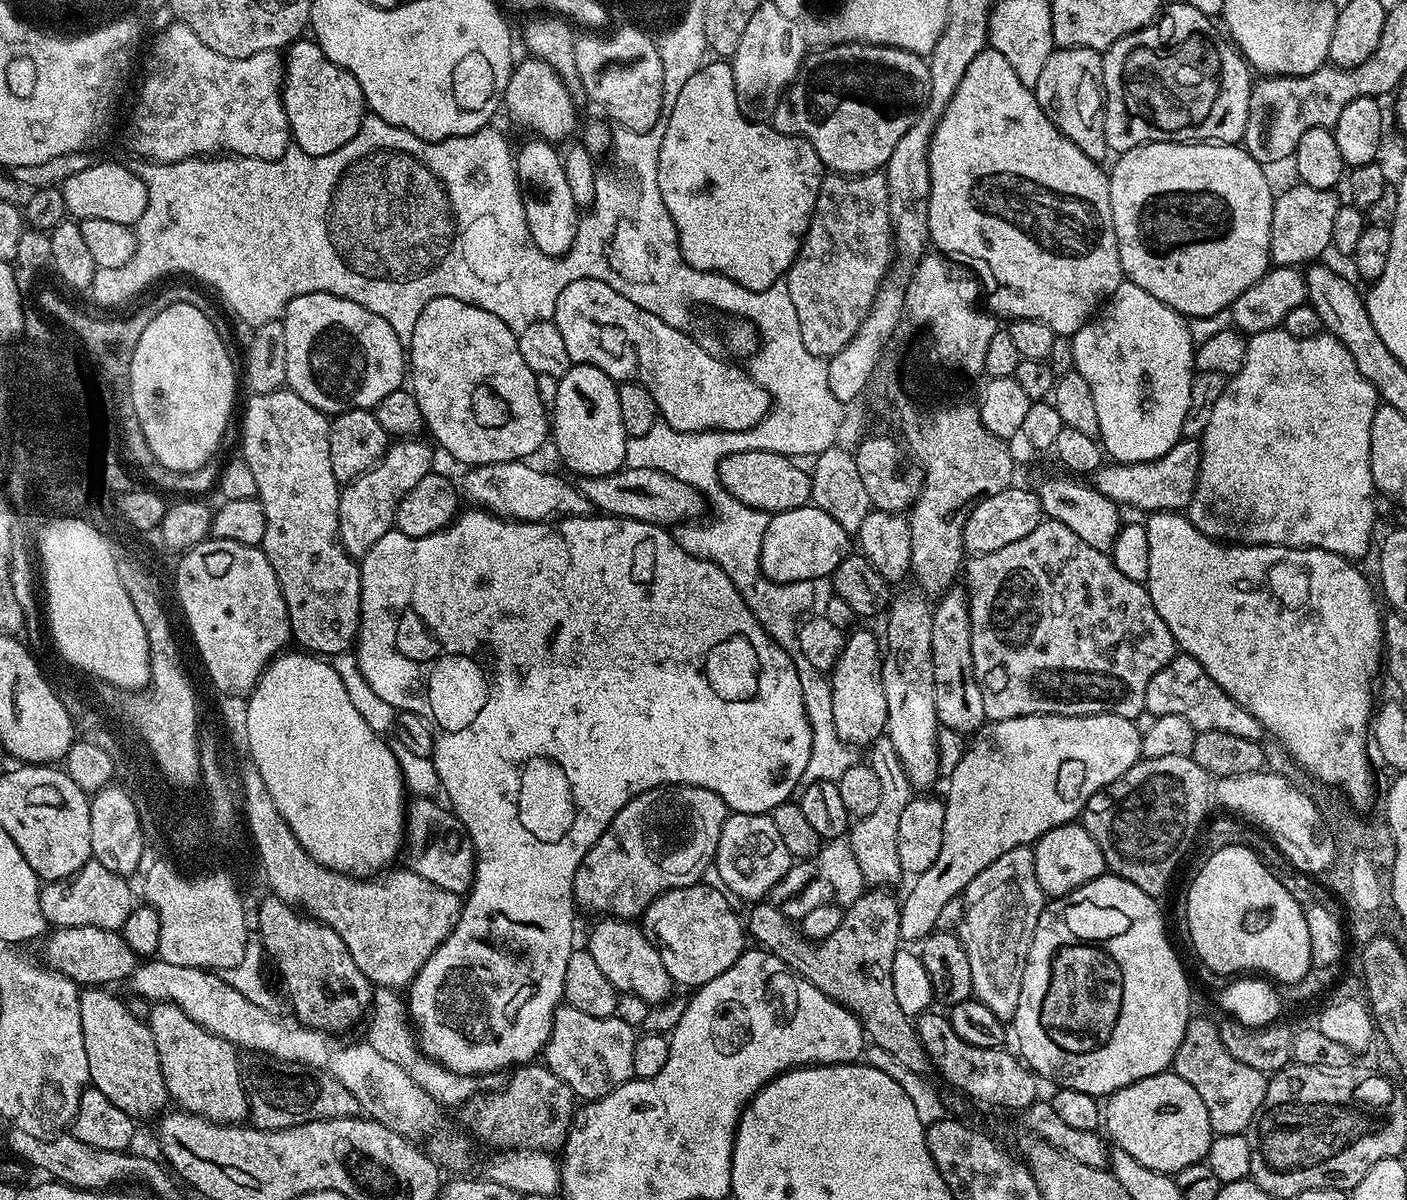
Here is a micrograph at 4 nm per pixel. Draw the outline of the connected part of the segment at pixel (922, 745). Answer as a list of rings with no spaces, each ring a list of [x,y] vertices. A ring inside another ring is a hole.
[[[911,591],[900,592],[897,596],[895,593],[886,609],[888,625],[884,636],[882,632],[882,686],[886,690],[888,707],[886,734],[912,788],[928,790],[936,775],[942,772],[932,665],[933,605],[919,591]]]

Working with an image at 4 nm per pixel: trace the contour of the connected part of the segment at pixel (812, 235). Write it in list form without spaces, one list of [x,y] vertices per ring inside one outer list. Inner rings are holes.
[[[883,171],[868,172],[865,176],[825,175],[824,180],[820,183],[816,205],[814,206],[812,215],[808,218],[808,232],[804,235],[804,240],[800,243],[798,254],[786,273],[786,283],[790,290],[790,302],[794,302],[794,310],[798,314],[798,330],[802,330],[802,342],[806,342],[806,350],[810,350],[810,354],[821,358],[833,356],[834,354],[838,354],[838,350],[842,350],[842,346],[846,346],[846,342],[850,342],[850,338],[854,338],[854,334],[862,326],[862,322],[874,302],[877,288],[885,283],[886,277],[889,275],[889,273],[887,274],[888,267],[891,264],[894,264],[894,241],[892,238],[892,223],[890,222],[890,214],[888,213],[886,178]]]

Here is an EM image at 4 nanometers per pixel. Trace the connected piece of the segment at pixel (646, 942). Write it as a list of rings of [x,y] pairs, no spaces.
[[[600,918],[597,921],[588,932],[586,951],[594,958],[594,963],[601,968],[602,974],[610,978],[617,993],[629,992],[642,998],[650,1006],[669,999],[674,992],[674,981],[670,978],[662,962],[662,954],[655,943],[644,935],[643,927],[631,920]]]

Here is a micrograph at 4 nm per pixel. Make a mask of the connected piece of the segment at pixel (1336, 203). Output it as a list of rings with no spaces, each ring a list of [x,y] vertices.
[[[1299,182],[1293,183],[1293,188],[1288,188],[1284,193],[1277,195],[1275,197],[1273,206],[1272,206],[1272,225],[1270,226],[1270,260],[1273,265],[1276,266],[1308,266],[1313,262],[1319,261],[1321,259],[1320,255],[1324,251],[1329,251],[1332,248],[1332,235],[1334,234],[1334,214],[1338,214],[1342,200],[1341,197],[1338,198],[1335,195],[1337,194],[1332,190],[1318,190],[1314,186],[1306,186]]]

